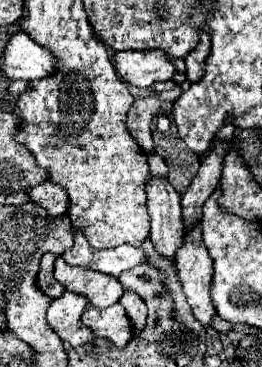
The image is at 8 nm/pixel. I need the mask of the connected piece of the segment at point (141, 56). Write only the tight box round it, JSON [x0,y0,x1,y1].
[116,49,178,87]

